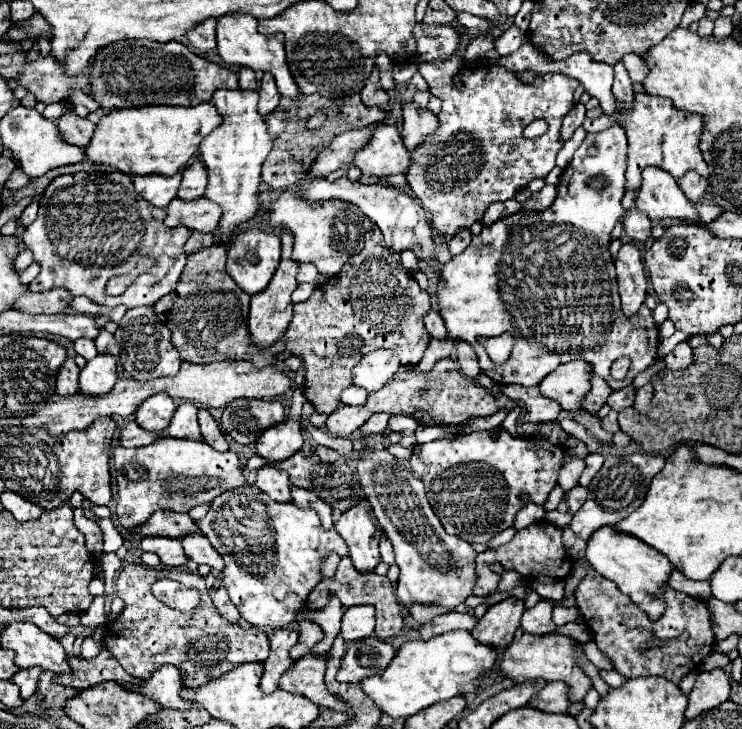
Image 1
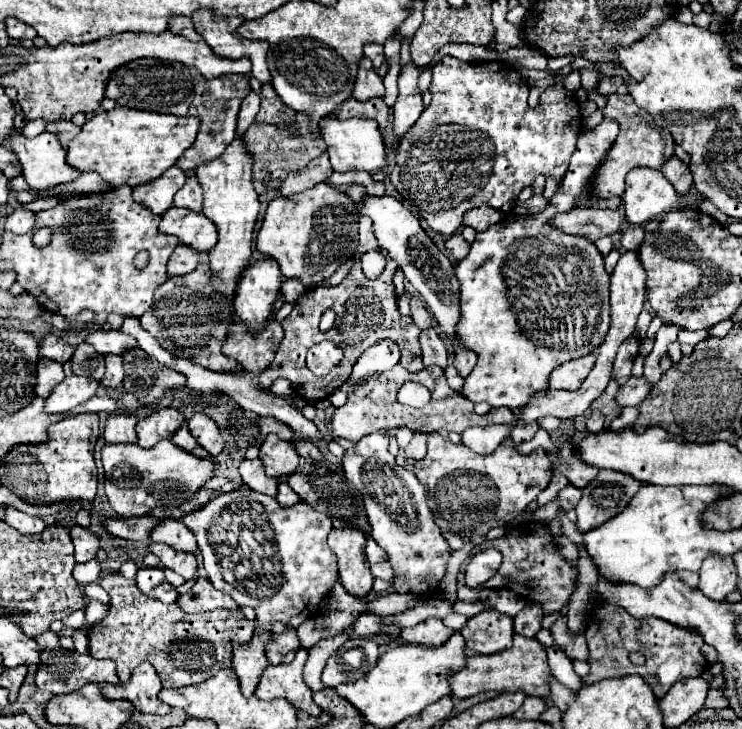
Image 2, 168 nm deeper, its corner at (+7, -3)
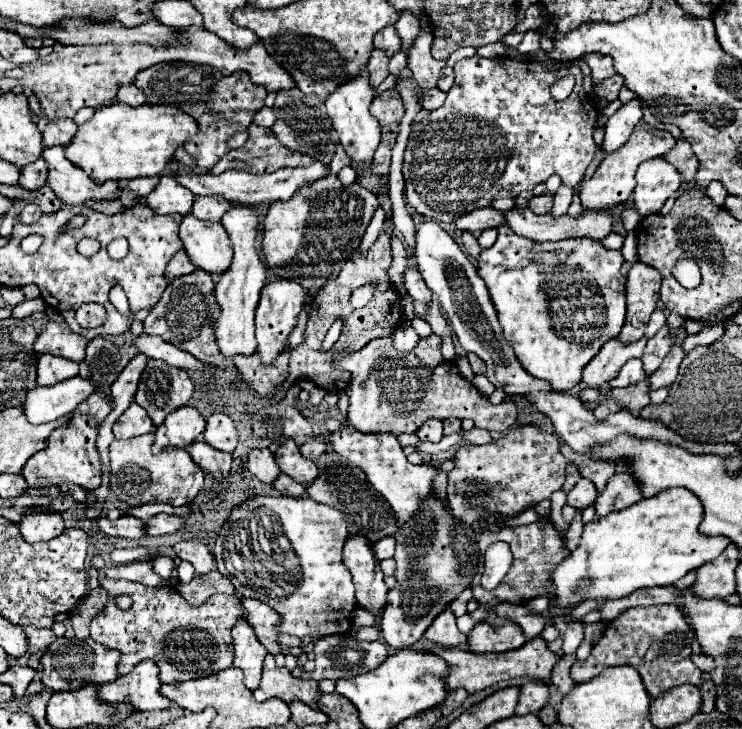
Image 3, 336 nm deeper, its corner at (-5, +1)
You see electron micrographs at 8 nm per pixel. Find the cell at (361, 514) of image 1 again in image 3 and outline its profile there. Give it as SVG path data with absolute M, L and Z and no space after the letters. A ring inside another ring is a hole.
M350 535L344 545L344 565L352 573L352 581L356 585L356 601L358 607L372 611L376 617L386 607L388 587L384 585L384 575L380 571L380 563L374 557L374 551L362 535Z

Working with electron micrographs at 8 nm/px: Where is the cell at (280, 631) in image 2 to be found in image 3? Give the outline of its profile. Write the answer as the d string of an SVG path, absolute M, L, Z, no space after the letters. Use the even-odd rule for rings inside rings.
M242 599L242 607L244 607L244 615L242 619L246 619L252 627L254 633L258 637L258 641L272 653L280 653L280 643L278 643L278 627L276 627L276 619L278 615L272 611L272 607L268 607L266 603L258 601L258 599Z

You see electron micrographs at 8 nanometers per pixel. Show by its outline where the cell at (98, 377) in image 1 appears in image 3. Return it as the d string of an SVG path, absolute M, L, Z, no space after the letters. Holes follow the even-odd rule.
M72 377L48 387L36 385L32 391L28 391L22 403L22 411L32 425L50 423L62 415L72 413L74 407L88 399L92 391L92 381L82 377Z

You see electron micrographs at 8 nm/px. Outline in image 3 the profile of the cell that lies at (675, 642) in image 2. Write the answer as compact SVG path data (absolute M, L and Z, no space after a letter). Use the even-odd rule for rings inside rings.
M652 605L652 607L634 607L620 613L606 631L600 641L592 647L592 653L584 661L576 661L570 669L570 675L576 683L586 683L596 677L600 671L612 665L630 665L634 667L648 691L654 699L668 691L672 685L700 685L702 671L690 661L692 655L692 639L694 631L684 619L684 613L676 605Z

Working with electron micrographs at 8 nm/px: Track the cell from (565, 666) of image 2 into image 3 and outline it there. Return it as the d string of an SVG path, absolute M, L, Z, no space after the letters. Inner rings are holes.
M666 489L650 499L642 499L640 503L634 503L632 507L624 511L616 511L606 517L596 517L594 521L584 525L584 533L580 539L580 545L568 553L568 557L556 565L556 571L552 571L552 583L554 583L554 597L562 609L566 609L566 633L562 635L562 651L574 653L576 647L584 639L582 623L578 623L574 617L570 617L570 611L586 601L586 599L622 599L634 593L636 589L644 587L668 587L686 573L702 567L704 563L710 563L716 559L726 547L726 537L706 537L698 531L698 525L702 521L702 503L700 499L686 489Z

